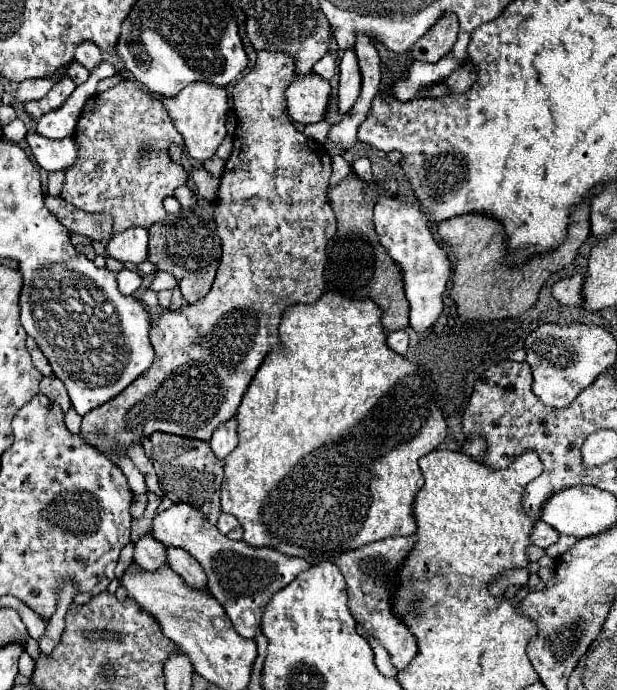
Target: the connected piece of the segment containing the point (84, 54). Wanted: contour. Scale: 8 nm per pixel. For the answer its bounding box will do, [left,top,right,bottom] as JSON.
[76,43,102,71]

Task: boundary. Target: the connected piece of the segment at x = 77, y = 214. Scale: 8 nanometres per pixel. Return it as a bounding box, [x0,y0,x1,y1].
[46,195,112,241]

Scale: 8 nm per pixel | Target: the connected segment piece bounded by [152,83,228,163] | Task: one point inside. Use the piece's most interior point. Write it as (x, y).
(199, 111)

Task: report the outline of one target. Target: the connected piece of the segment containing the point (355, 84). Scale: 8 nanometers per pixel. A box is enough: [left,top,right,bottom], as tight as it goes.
[338,51,360,113]

